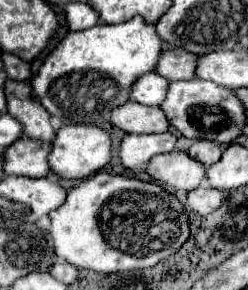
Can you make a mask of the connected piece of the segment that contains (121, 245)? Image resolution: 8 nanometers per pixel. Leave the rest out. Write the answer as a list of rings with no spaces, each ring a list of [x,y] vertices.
[[[97,172],[67,192],[67,200],[49,214],[51,248],[75,268],[101,274],[151,268],[175,254],[189,238],[183,202],[155,182]]]

